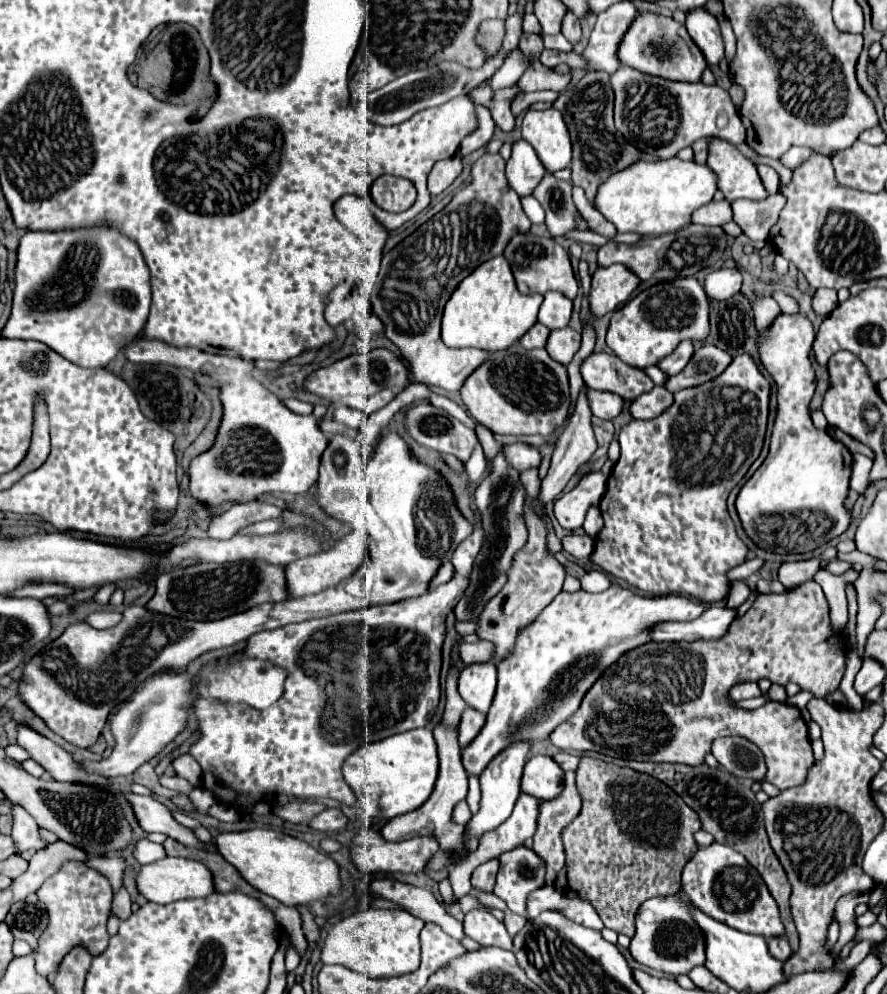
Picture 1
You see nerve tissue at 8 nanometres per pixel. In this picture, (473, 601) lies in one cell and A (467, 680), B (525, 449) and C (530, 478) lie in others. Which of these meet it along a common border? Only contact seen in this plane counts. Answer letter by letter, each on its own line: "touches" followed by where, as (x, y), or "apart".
A: apart
B: touches (508, 459)
C: touches (523, 486)

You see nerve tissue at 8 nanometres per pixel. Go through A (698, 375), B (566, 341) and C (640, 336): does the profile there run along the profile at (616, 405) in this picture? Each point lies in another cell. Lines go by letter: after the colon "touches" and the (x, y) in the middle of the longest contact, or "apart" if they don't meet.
A: apart
B: apart
C: apart

